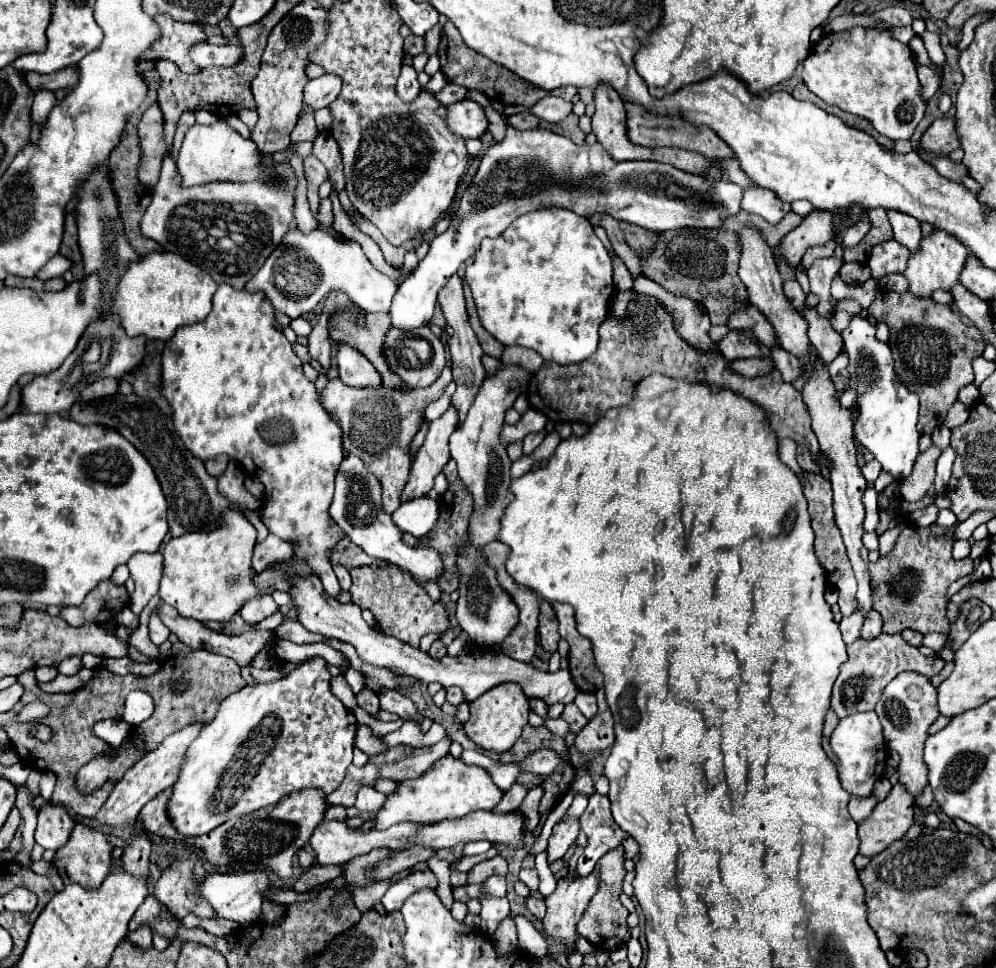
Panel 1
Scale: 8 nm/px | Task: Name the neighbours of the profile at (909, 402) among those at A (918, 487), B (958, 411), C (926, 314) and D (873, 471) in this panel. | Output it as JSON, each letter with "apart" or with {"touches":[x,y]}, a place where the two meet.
{"A":{"touches":[911,469]},"B":"apart","C":{"touches":[906,387]},"D":{"touches":[879,462]}}

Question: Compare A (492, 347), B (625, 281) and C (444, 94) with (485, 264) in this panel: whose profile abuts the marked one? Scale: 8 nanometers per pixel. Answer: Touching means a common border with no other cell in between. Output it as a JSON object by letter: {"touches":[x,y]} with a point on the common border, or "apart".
{"A":{"touches":[479,317]},"B":{"touches":[612,274]},"C":"apart"}

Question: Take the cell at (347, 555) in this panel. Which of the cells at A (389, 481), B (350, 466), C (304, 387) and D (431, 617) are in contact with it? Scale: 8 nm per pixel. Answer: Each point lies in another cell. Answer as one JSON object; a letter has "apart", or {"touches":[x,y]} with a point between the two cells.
{"A":"apart","B":{"touches":[358,546]},"C":{"touches":[333,549]},"D":{"touches":[360,564]}}

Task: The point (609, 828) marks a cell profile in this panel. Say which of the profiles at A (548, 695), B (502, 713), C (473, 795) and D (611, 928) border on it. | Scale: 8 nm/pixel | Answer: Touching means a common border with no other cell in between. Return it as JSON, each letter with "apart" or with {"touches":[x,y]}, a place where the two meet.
{"A":"apart","B":"apart","C":"apart","D":{"touches":[602,856]}}

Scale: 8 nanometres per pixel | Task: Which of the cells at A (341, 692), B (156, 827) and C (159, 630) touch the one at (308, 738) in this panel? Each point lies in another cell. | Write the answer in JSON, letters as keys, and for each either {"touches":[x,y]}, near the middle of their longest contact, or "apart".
{"A":{"touches":[337,698]},"B":{"touches":[167,815]},"C":"apart"}

